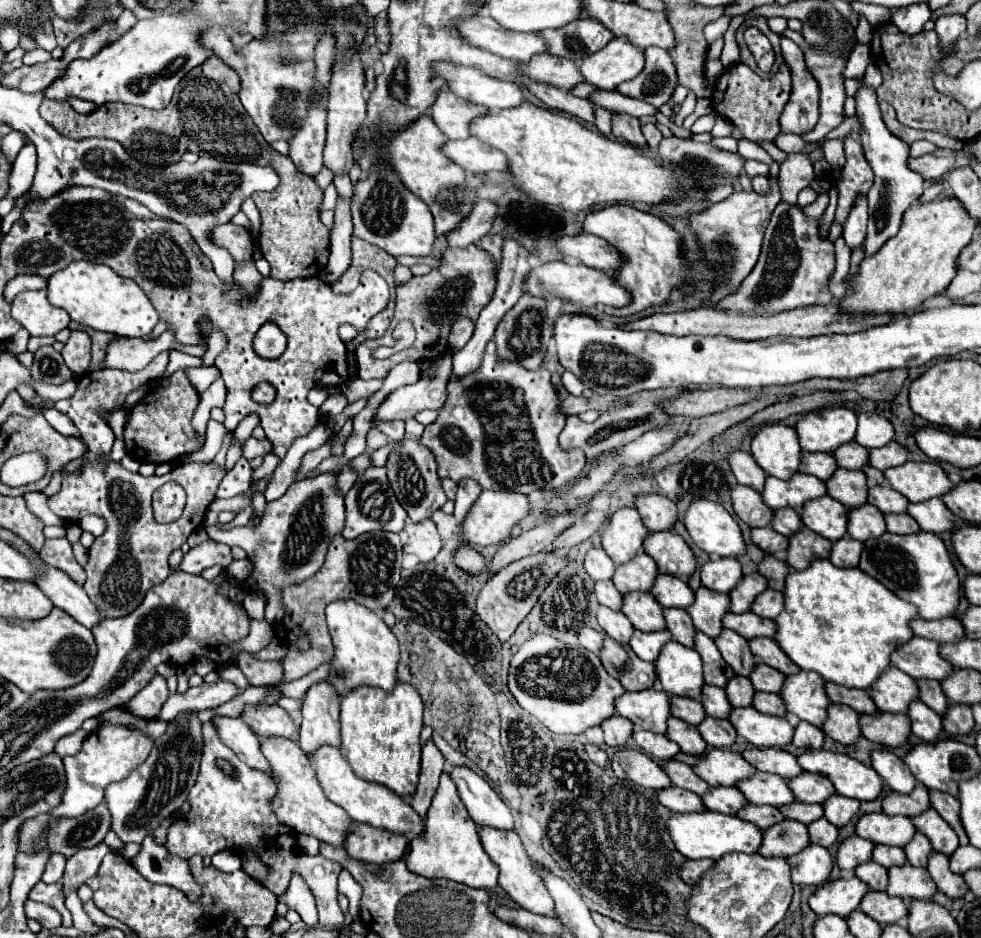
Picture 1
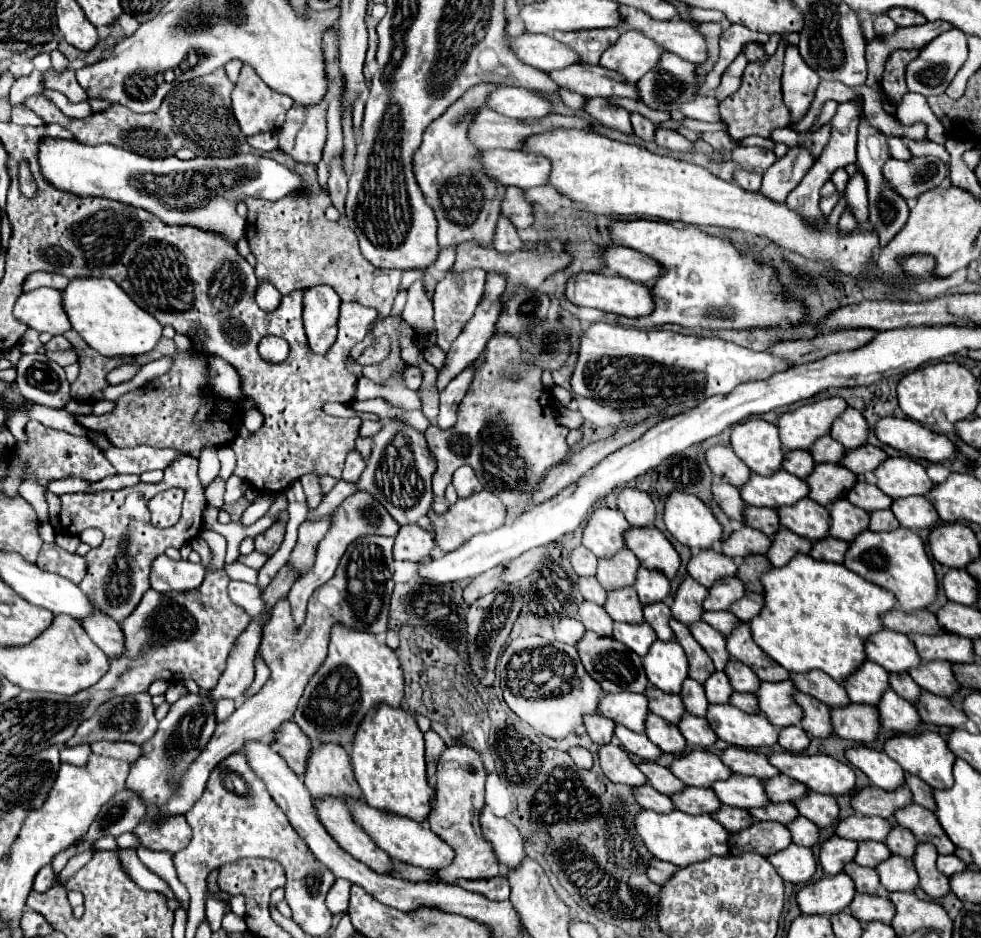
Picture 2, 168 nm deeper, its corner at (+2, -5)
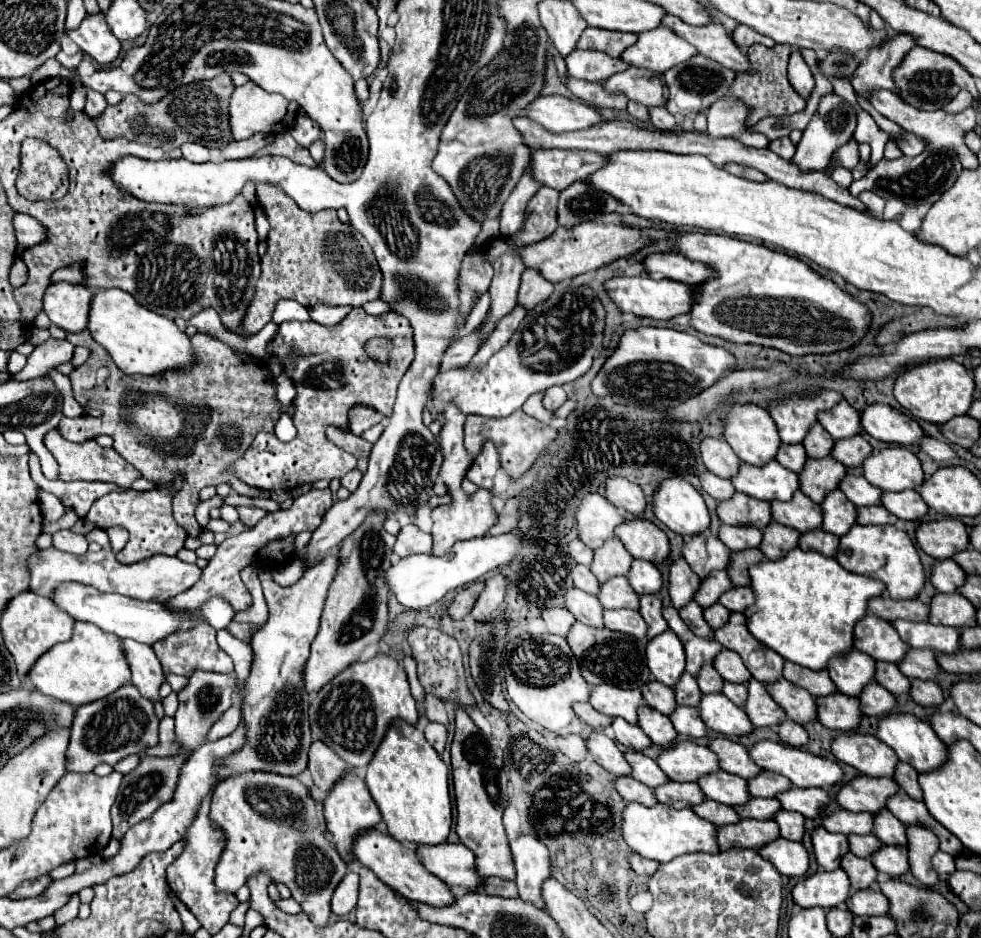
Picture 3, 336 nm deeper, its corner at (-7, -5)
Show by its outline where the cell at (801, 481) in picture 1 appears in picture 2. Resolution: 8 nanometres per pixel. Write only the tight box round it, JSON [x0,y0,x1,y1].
[740,471,808,507]

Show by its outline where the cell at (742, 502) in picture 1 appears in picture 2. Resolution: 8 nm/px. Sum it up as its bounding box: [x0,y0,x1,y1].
[712,481,744,523]

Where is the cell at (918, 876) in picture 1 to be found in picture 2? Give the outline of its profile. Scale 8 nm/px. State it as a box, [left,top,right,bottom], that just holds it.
[876,855,918,891]

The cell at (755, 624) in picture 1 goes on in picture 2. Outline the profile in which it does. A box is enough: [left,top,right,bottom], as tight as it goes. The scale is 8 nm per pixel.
[702,611,740,635]

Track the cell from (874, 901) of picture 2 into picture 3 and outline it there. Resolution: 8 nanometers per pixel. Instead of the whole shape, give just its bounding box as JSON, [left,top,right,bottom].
[847,891,889,915]

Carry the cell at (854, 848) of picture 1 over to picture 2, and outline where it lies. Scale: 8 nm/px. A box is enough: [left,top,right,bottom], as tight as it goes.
[818,835,856,875]

